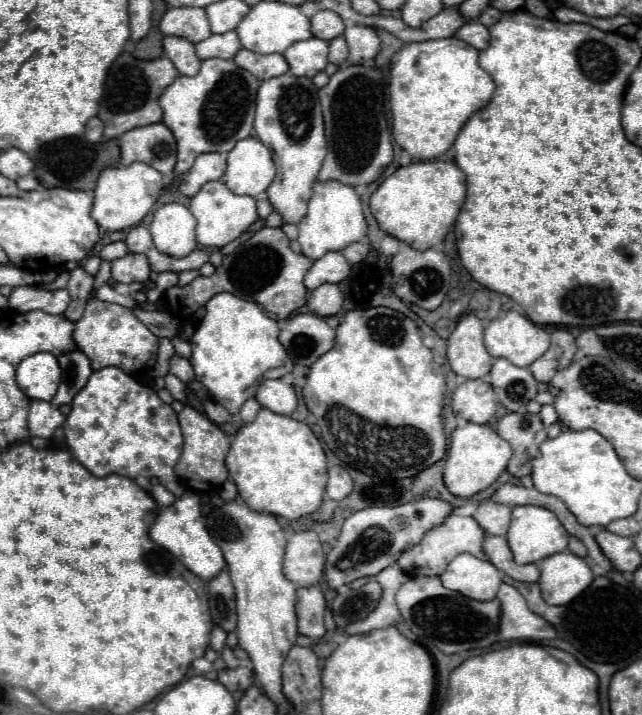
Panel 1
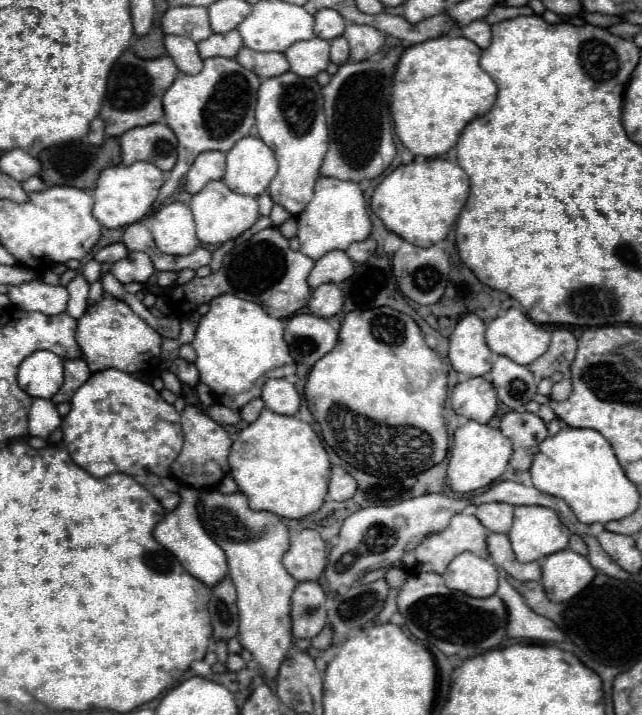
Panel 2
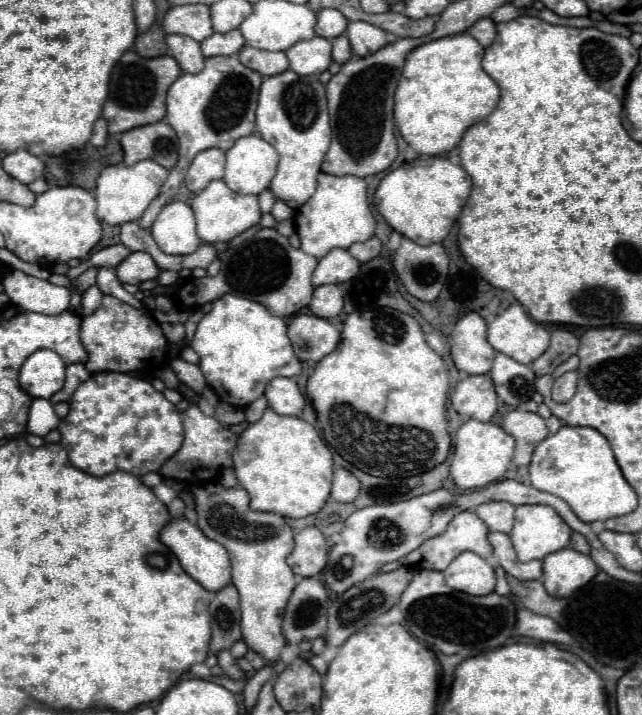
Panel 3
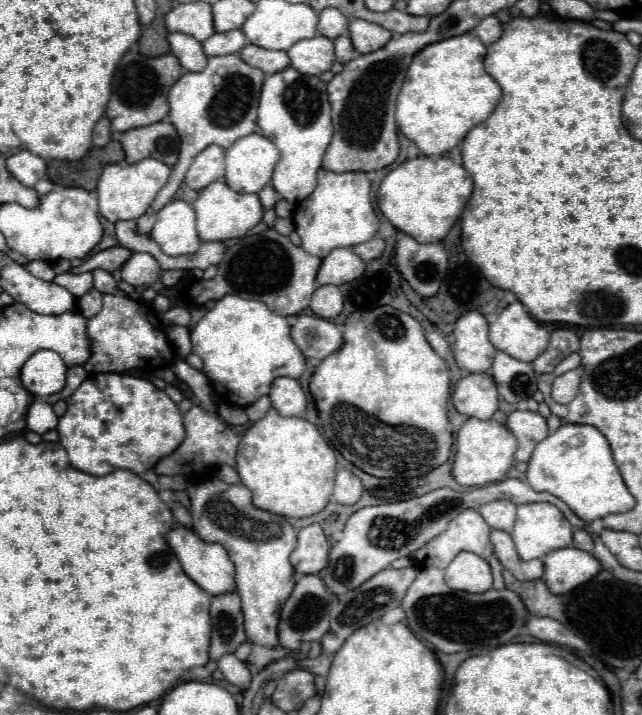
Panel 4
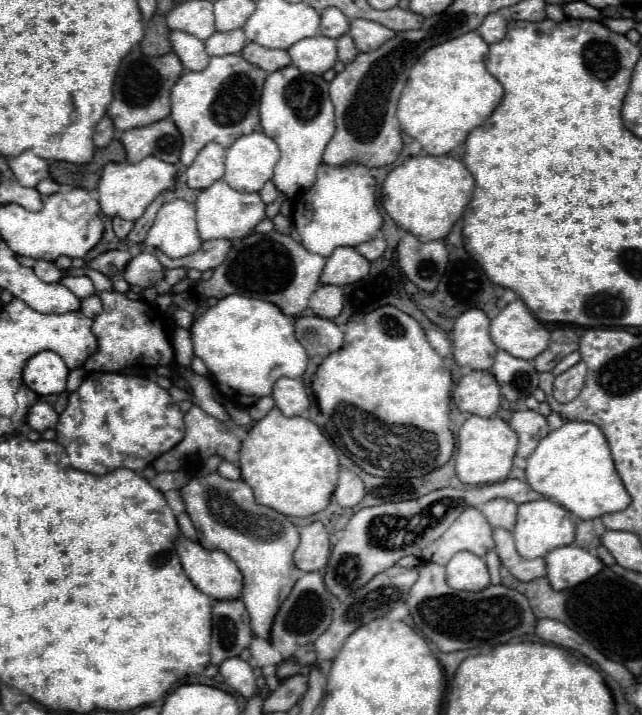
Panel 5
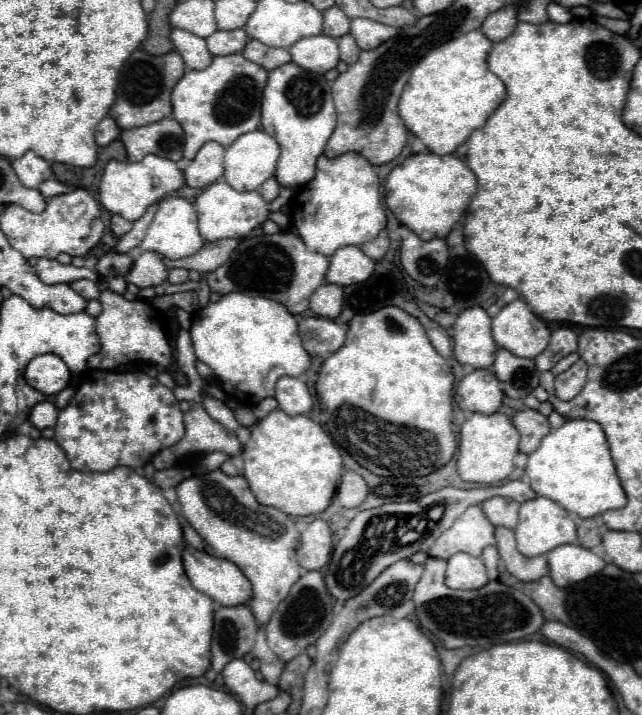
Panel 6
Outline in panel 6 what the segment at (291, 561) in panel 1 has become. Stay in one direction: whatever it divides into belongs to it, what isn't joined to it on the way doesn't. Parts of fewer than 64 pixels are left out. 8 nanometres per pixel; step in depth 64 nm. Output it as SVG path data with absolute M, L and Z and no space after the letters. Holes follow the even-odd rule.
M320 518L308 524L302 532L302 544L298 548L298 564L306 570L320 570L328 564L332 554L332 532Z

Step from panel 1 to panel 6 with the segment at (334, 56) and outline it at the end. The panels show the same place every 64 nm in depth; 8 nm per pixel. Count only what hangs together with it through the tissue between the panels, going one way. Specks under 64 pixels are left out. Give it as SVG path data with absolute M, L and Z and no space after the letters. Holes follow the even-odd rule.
M350 34L338 38L338 46L340 46L340 58L342 58L346 64L354 64L354 62L358 60L360 52L362 52Z

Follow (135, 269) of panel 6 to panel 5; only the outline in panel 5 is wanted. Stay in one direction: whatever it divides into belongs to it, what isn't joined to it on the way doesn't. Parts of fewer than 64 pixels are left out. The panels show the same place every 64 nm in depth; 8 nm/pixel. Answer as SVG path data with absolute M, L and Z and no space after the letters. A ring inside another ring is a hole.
M142 250L138 256L134 256L130 260L130 264L124 270L124 280L128 284L140 286L140 288L148 288L148 286L156 286L160 280L164 280L164 266L158 262L158 258L148 252Z

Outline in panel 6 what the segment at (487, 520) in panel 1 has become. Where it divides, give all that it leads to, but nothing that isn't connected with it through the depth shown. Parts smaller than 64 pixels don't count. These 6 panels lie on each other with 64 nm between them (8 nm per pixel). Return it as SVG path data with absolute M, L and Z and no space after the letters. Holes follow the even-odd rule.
M494 496L484 500L482 510L486 514L486 518L494 524L494 526L504 526L504 528L516 528L518 524L518 508L520 504L512 498L502 498L502 496Z

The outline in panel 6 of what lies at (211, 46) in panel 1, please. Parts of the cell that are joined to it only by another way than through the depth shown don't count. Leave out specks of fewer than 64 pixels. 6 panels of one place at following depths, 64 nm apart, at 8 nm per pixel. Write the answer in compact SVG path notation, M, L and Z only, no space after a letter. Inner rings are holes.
M242 28L238 30L228 30L228 32L214 32L212 36L206 38L208 42L208 50L214 56L226 56L226 54L234 54L234 52L242 52L242 48L248 42L248 36Z

